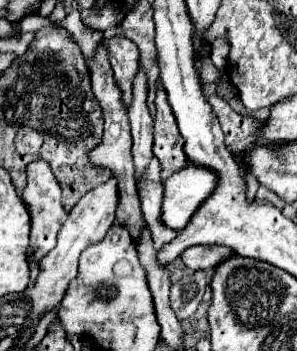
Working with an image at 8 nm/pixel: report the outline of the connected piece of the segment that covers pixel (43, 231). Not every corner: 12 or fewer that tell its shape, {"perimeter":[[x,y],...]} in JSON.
{"perimeter":[[45,161],[27,167],[21,199],[31,215],[35,259],[55,247],[67,219]]}

